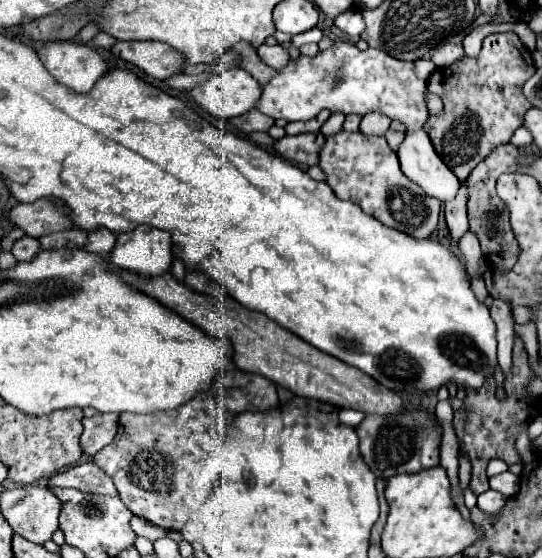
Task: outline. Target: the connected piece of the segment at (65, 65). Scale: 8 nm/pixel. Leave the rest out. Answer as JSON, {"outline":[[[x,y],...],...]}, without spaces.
{"outline":[[[46,42],[38,56],[46,70],[70,90],[82,94],[88,92],[96,80],[106,72],[106,62],[88,44],[66,42]]]}

